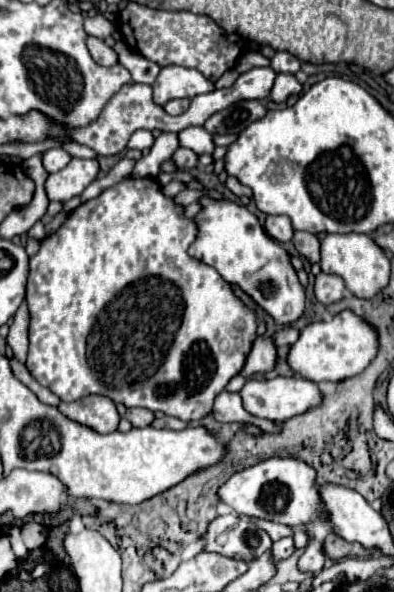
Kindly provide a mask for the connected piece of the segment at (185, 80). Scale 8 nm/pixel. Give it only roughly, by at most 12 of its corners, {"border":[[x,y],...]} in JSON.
{"border":[[184,66],[160,70],[154,102],[194,98],[214,90],[202,72]]}

